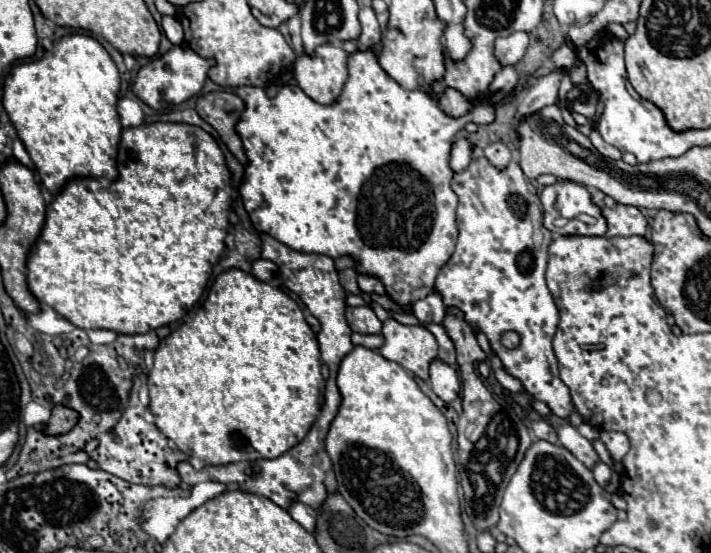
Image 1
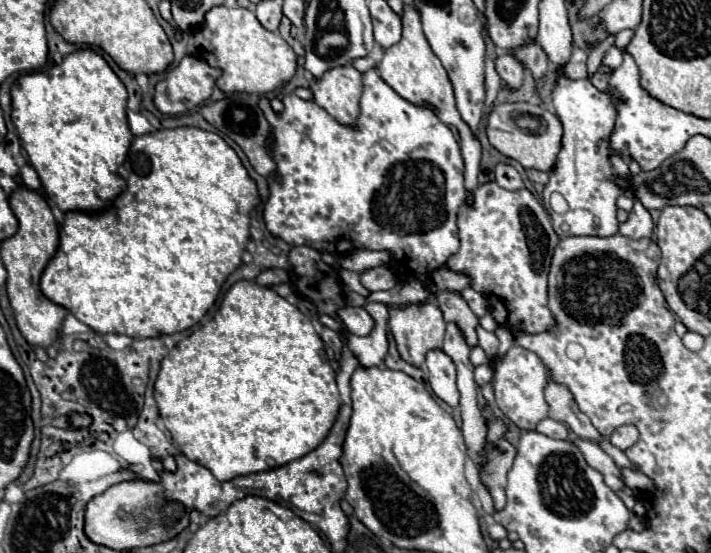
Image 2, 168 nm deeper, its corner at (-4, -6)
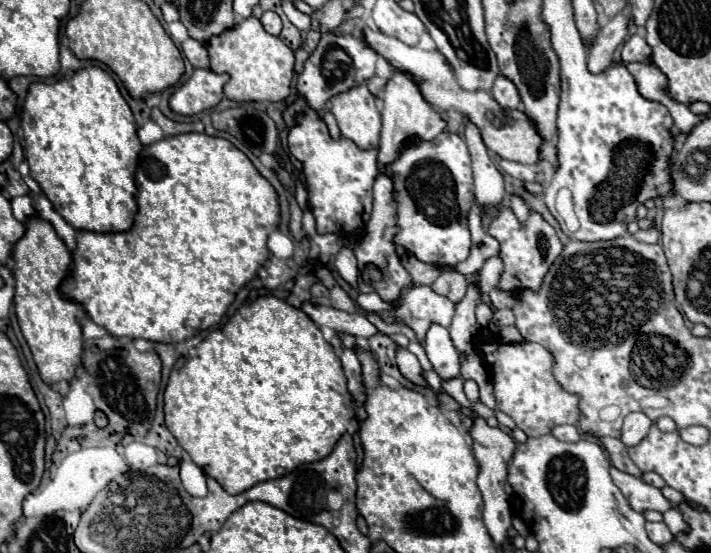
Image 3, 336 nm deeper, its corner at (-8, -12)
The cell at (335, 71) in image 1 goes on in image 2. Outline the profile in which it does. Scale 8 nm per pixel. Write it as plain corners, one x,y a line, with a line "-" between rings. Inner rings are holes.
337,66
335,70
327,70
327,74
323,74
323,78
313,80
309,88
313,92
313,100
321,108
325,108
337,122
355,124
355,118
359,116
359,96
363,90
361,72
357,72
353,66

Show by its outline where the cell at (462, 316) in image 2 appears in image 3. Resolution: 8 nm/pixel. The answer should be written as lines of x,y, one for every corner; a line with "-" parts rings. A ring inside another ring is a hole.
443,266
439,278
431,286
437,294
447,296
453,302
459,302
467,292
467,280
461,272
457,272
453,266

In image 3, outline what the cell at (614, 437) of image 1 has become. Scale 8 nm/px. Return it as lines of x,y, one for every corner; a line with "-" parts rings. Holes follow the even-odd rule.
631,412
631,414
627,414
625,422
623,422
623,430
621,430
621,442
625,446
639,444
647,436
651,424
653,422
643,412

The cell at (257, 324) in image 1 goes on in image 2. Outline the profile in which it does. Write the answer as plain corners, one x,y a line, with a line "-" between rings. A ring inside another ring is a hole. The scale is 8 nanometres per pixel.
239,280
235,282
223,296
219,312
215,314
215,318
211,319
207,324
201,325
193,334
189,334
183,342
179,342
173,352
169,356
163,358
161,362
161,370
155,382
155,402
157,408
161,412
163,424
169,430
171,438
179,444
179,450
193,462
199,462
201,466
205,466
217,480
227,482
235,476
243,476
243,474
253,474
253,472
263,472
263,470
271,470
277,466
283,466
287,462
293,462
305,454
309,454
311,450
315,450
327,436
329,428
335,422
335,416
339,412
339,392
335,386
335,374
329,366
323,342
319,338
319,334
315,332
315,328
311,326
309,318
295,308
293,304
289,304
285,298
281,298
273,288
267,286
259,286
253,280

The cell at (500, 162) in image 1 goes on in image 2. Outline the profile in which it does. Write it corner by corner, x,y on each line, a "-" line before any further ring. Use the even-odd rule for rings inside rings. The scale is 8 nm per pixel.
497,164
493,168
493,174
495,174
495,182
505,188
505,190
519,190
523,188
523,180
519,176
519,172
511,166
511,164

